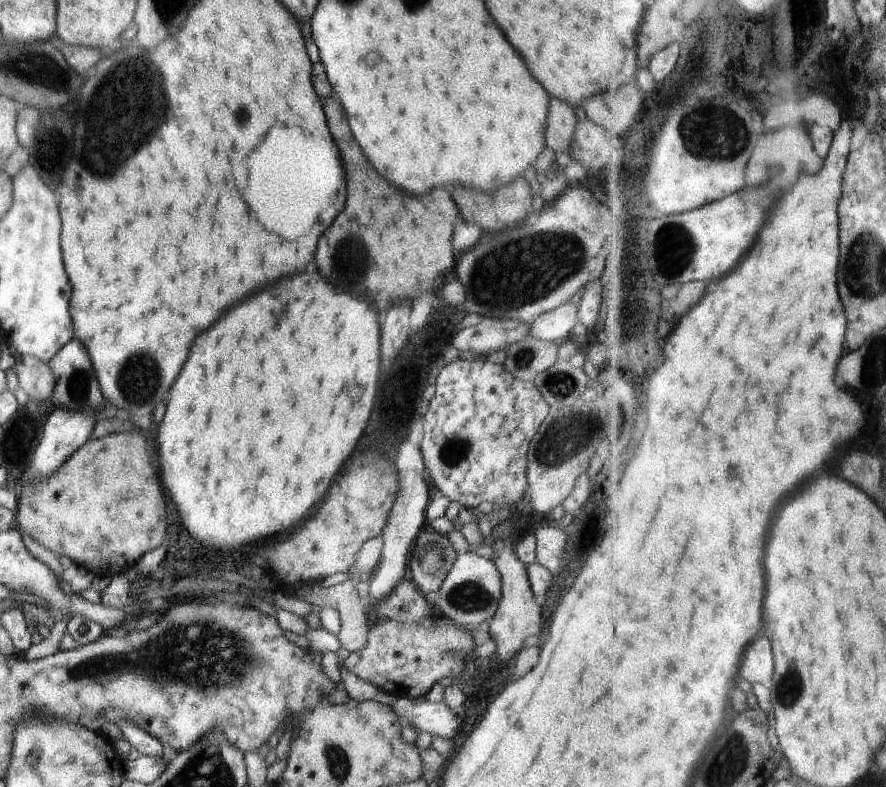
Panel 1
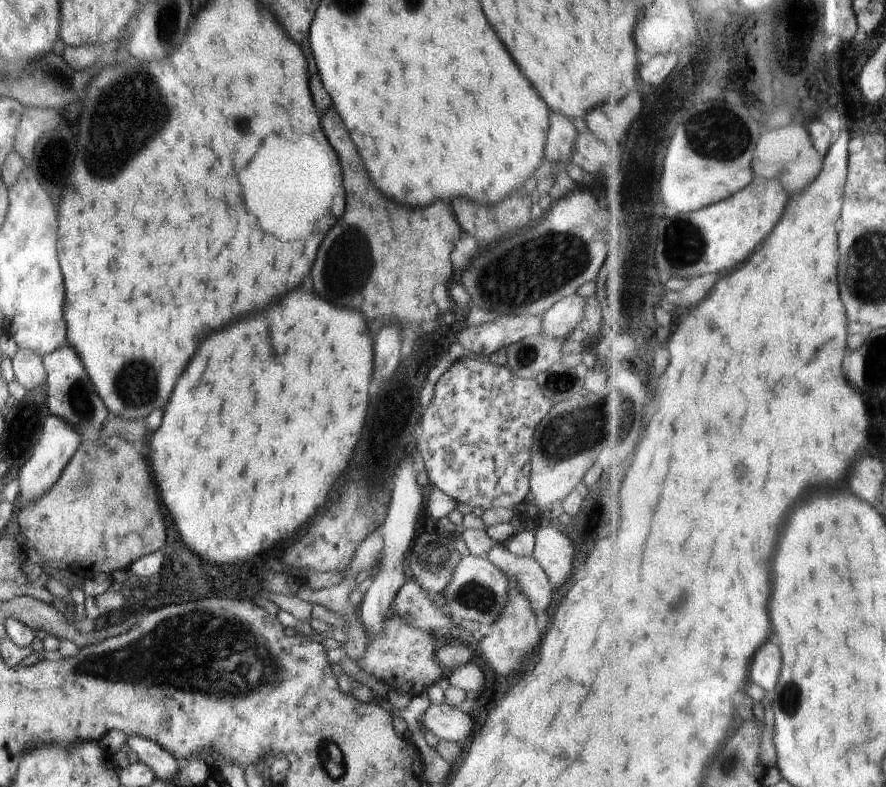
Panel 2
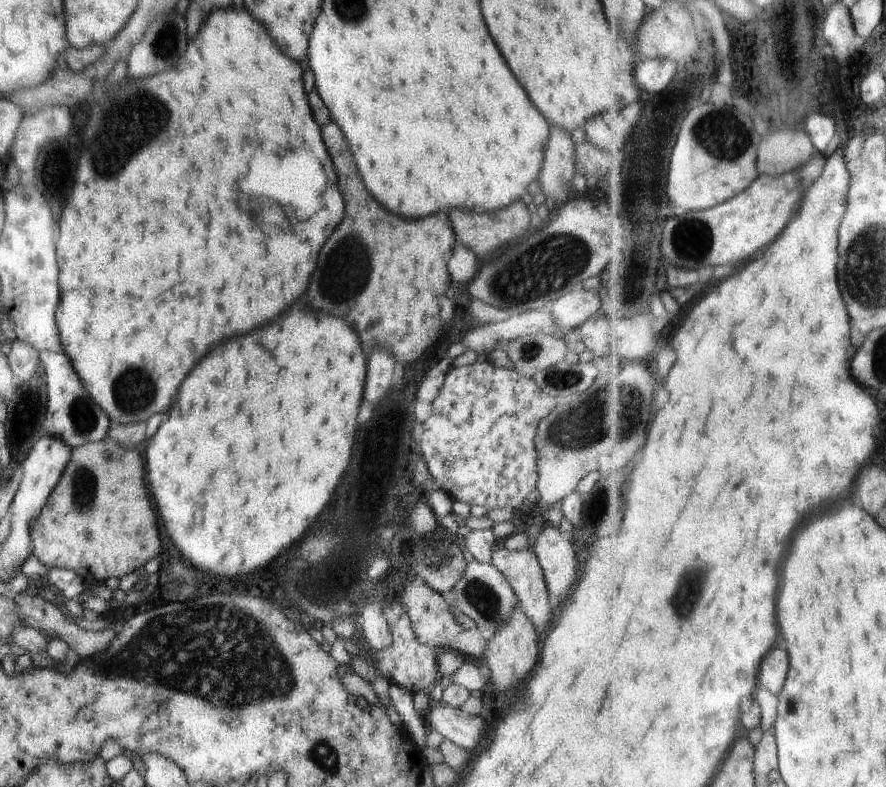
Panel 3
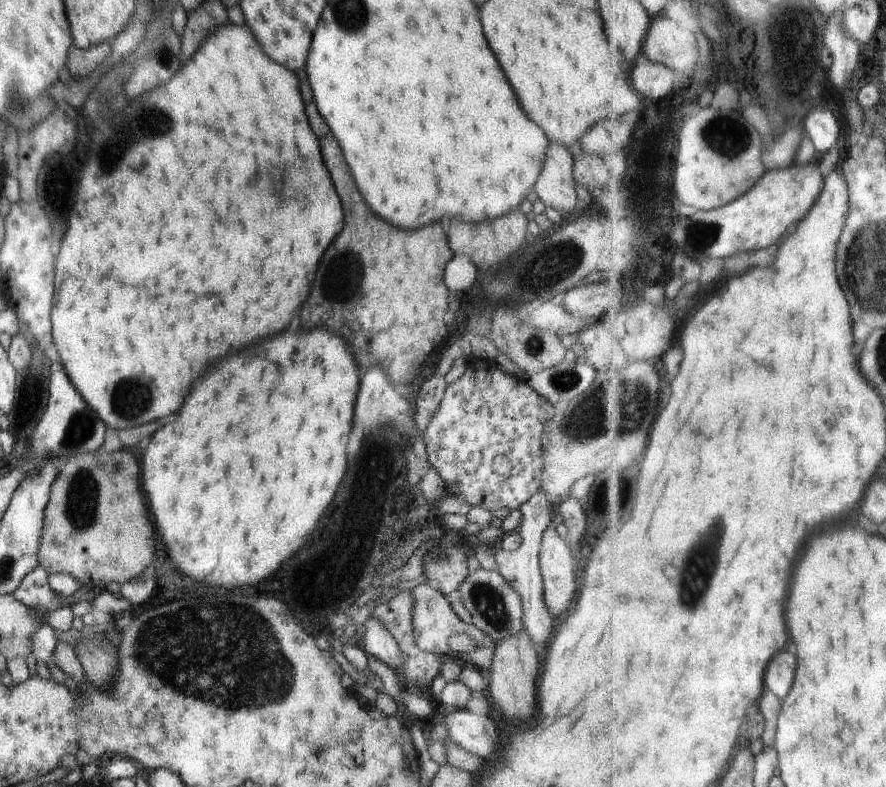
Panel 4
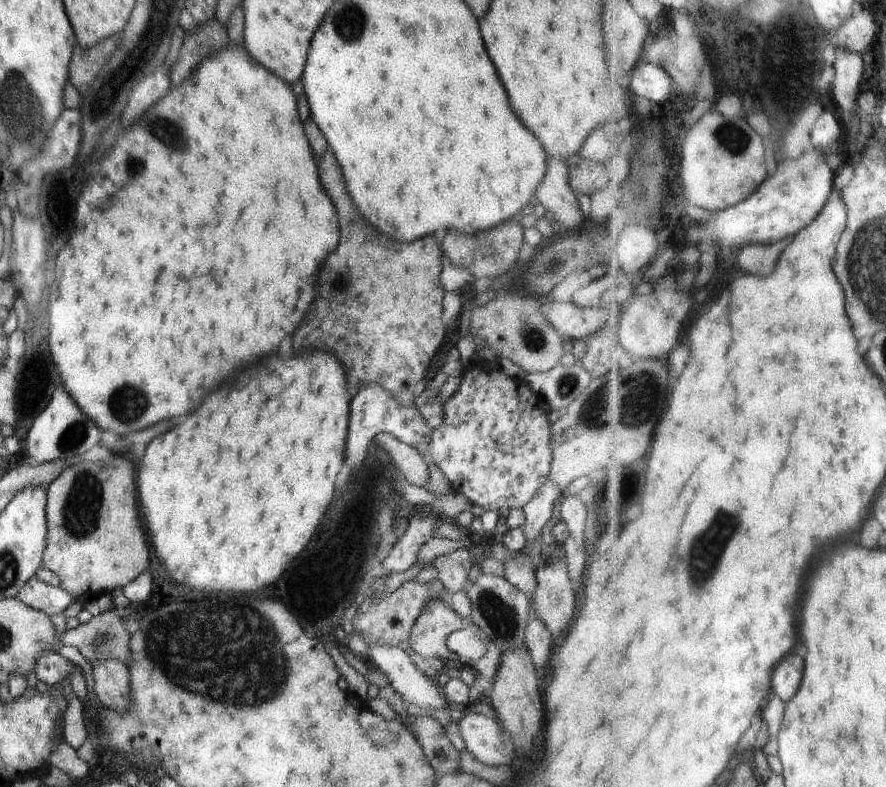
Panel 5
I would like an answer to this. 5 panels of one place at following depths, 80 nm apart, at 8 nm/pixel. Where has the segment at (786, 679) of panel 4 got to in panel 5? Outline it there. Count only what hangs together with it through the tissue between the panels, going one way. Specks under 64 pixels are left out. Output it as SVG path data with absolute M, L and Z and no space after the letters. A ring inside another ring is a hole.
M794 656L792 660L784 662L775 671L775 694L780 694L786 702L790 702L800 692L804 672L806 672L804 668L806 668L806 660L802 656Z

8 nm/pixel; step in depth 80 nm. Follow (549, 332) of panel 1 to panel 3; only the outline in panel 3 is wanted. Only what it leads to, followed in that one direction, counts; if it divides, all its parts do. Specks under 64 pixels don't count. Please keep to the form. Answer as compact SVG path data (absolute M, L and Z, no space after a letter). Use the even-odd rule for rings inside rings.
M576 290L557 298L554 305L549 306L553 319L559 326L563 336L568 330L581 327L602 306L600 295L597 291Z

